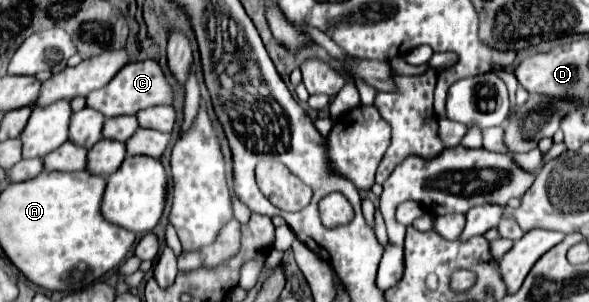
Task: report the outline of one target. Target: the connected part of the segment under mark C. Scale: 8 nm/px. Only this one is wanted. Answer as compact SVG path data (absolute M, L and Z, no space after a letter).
M142 60L142 62L130 62L130 64L126 64L116 74L116 78L110 80L108 86L90 92L86 100L88 100L90 108L96 108L106 118L112 118L112 116L122 116L122 114L136 114L136 112L140 112L144 108L158 106L158 104L172 106L172 102L174 102L174 90L170 86L170 82L166 80L162 66L156 60Z

